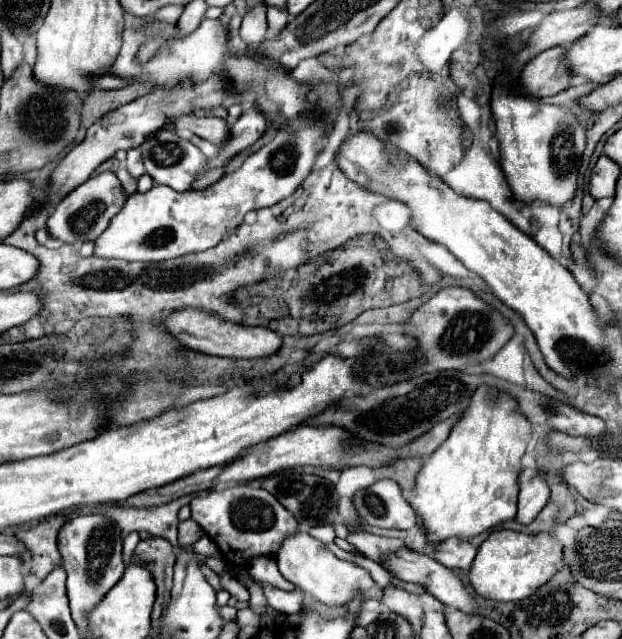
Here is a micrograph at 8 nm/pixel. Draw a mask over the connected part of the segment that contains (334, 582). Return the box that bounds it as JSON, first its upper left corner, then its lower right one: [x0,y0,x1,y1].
[276,532,374,606]

